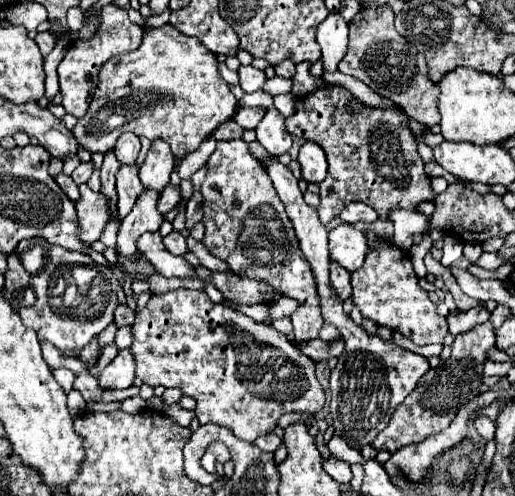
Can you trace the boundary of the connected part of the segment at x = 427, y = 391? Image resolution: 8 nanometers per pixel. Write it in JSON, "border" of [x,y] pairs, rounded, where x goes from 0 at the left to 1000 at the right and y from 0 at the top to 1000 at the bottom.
{"border":[[[950,647],[918,659],[907,671],[887,675],[883,692],[880,692],[876,720],[864,732],[856,732],[852,740],[833,744],[814,764],[810,780],[767,825],[755,857],[728,881],[720,901],[728,901],[732,909],[767,913],[786,897],[817,893],[821,885],[829,885],[837,877],[849,877],[852,869],[868,865],[876,857],[876,849],[883,845],[887,829],[934,792],[938,740],[942,740],[946,712],[950,712],[953,700],[961,700],[961,667],[957,667]]]}

